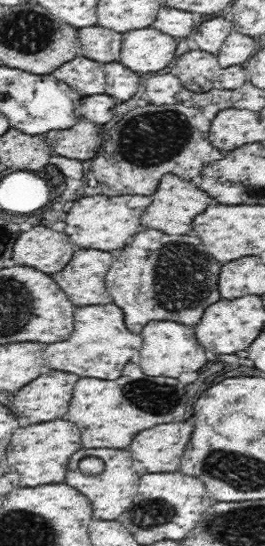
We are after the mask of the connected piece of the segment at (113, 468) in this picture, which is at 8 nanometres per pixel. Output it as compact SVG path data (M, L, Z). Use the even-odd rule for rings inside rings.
M101 448L101 450L80 449L75 452L68 464L67 476L65 482L75 490L83 492L91 501L92 513L95 519L99 520L116 520L116 518L131 506L133 499L137 496L139 490L139 479L141 473L133 460L133 457L127 450L109 450L109 448ZM87 456L97 456L105 463L103 472L99 472L97 476L89 476L77 470L80 460Z

